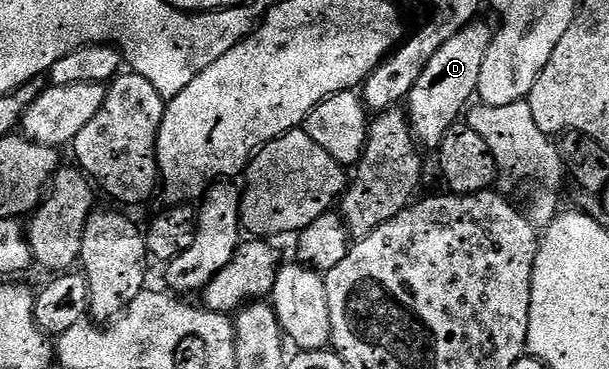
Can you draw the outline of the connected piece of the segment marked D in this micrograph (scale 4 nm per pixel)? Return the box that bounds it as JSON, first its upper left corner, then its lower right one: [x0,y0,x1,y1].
[407,19,494,150]

